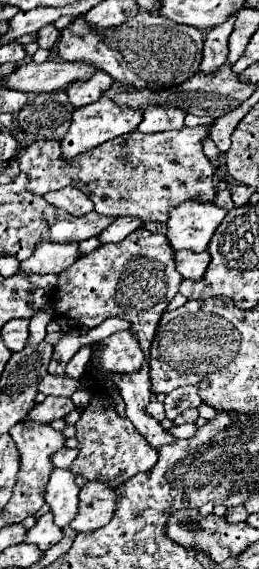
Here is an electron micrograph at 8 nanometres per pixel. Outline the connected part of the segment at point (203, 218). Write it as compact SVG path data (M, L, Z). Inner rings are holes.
M183 201L169 213L167 239L175 251L189 249L201 253L207 249L225 215L227 209L215 201Z

